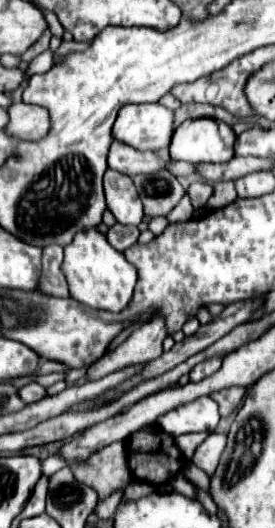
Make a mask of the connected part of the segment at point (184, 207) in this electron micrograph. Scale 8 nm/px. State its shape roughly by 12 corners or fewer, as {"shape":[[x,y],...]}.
{"shape":[[184,195],[168,215],[170,223],[192,219],[190,197]]}

